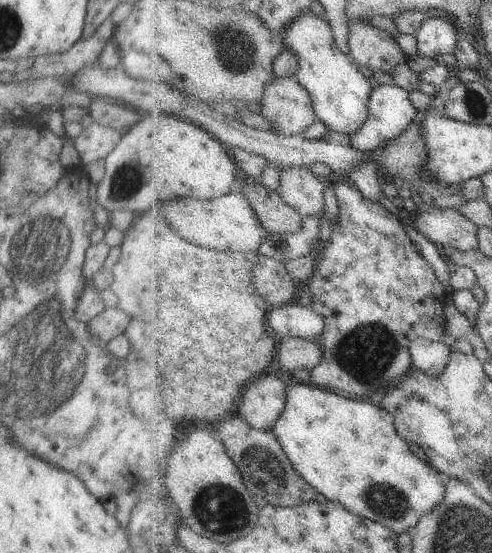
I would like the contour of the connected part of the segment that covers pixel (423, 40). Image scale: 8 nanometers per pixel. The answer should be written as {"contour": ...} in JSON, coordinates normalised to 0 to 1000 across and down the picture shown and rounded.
{"contour":[[[913,31],[868,34],[848,67],[852,99],[884,105],[888,98],[925,98],[935,78],[935,52]]]}

